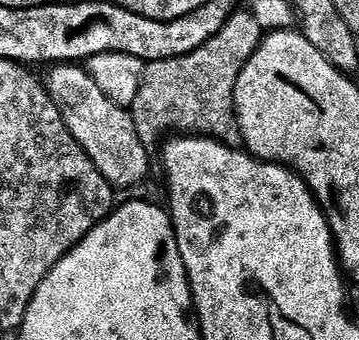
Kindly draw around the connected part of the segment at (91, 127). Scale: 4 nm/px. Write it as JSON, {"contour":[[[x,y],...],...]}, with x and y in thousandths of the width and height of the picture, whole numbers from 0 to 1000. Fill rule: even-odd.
{"contour":[[[175,188],[153,218],[150,285],[170,315],[198,394],[251,465],[251,485],[279,500],[290,538],[323,547],[365,547],[396,524],[409,500],[409,441],[396,429],[376,350],[354,335],[309,288],[276,268],[279,244],[220,188]]]}

